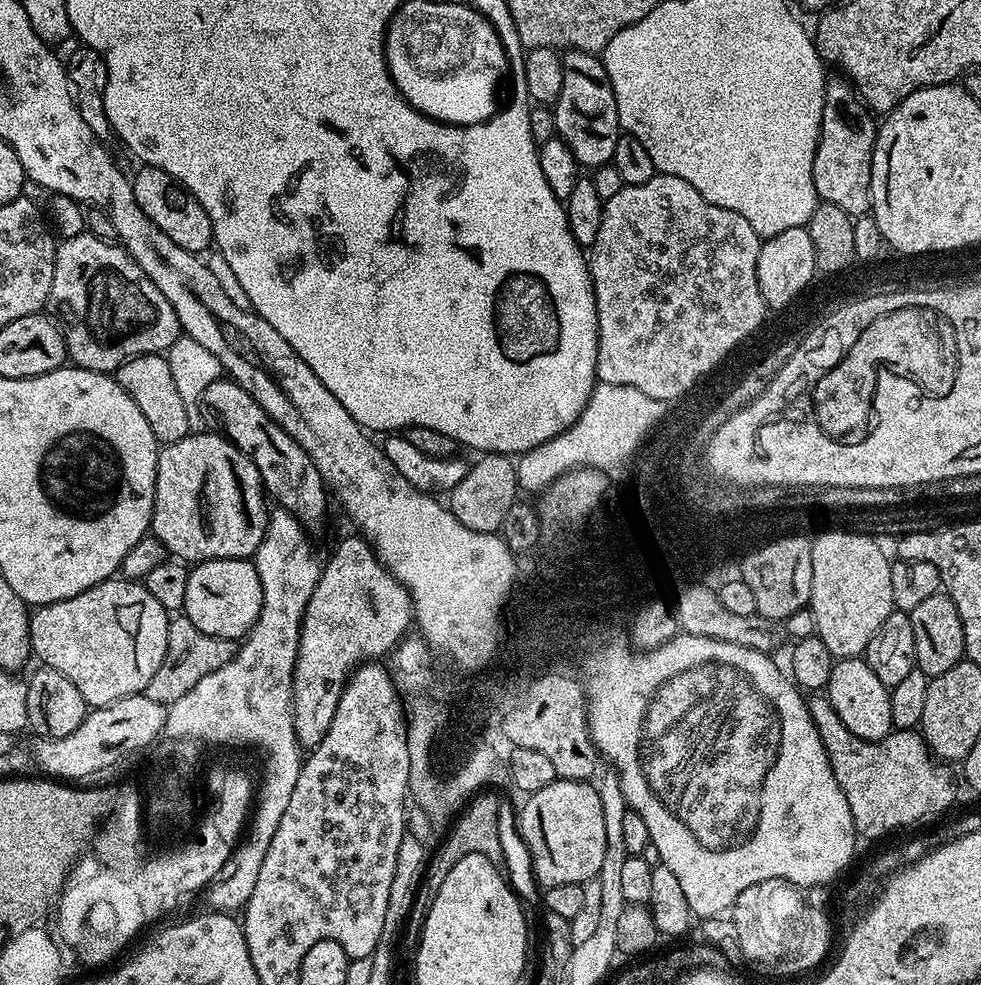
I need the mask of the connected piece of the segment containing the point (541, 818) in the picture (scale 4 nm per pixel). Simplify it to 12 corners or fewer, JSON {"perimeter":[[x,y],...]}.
{"perimeter":[[557,778],[518,808],[541,889],[599,877],[597,785]]}

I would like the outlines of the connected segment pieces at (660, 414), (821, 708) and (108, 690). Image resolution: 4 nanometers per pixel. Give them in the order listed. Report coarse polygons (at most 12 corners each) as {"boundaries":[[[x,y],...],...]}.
{"boundaries":[[[597,383],[565,432],[519,453],[517,485],[613,464],[665,401]],[[807,697],[857,833],[876,840],[953,807],[916,730],[855,736]],[[104,580],[37,607],[32,651],[89,709],[143,693],[170,613]]]}

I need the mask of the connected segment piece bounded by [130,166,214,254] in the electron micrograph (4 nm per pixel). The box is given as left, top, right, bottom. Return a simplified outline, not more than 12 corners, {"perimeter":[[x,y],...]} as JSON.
{"perimeter":[[147,166],[130,180],[146,218],[182,246],[214,244],[206,210],[166,170]]}

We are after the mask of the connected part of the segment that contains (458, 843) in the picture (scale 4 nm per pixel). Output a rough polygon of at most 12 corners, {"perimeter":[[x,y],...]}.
{"perimeter":[[473,795],[425,865],[403,932],[419,943],[450,870],[466,854],[503,869],[501,797]]}

